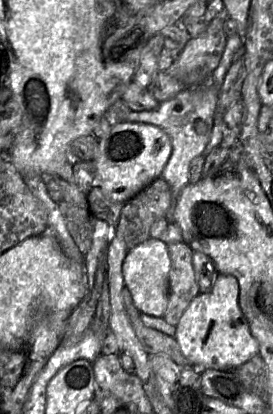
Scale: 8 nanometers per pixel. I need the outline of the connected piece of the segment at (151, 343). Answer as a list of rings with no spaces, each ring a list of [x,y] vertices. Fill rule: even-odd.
[[[127,288],[123,291],[123,302],[125,312],[136,337],[148,355],[165,355],[178,365],[195,367],[182,354],[175,337],[144,326],[140,318],[140,311],[135,306],[132,295]]]

